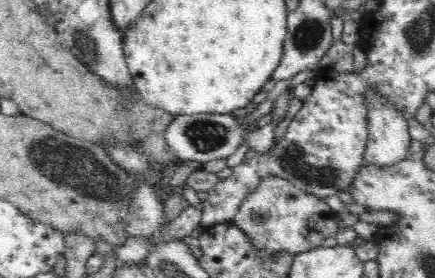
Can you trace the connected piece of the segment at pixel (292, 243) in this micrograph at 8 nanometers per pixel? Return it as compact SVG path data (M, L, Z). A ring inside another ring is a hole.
M277 177L263 181L240 205L230 221L249 238L252 248L266 261L275 261L280 254L290 257L318 249L326 238L336 238L340 234L343 215L332 210L324 199L301 192L291 183L282 182Z

